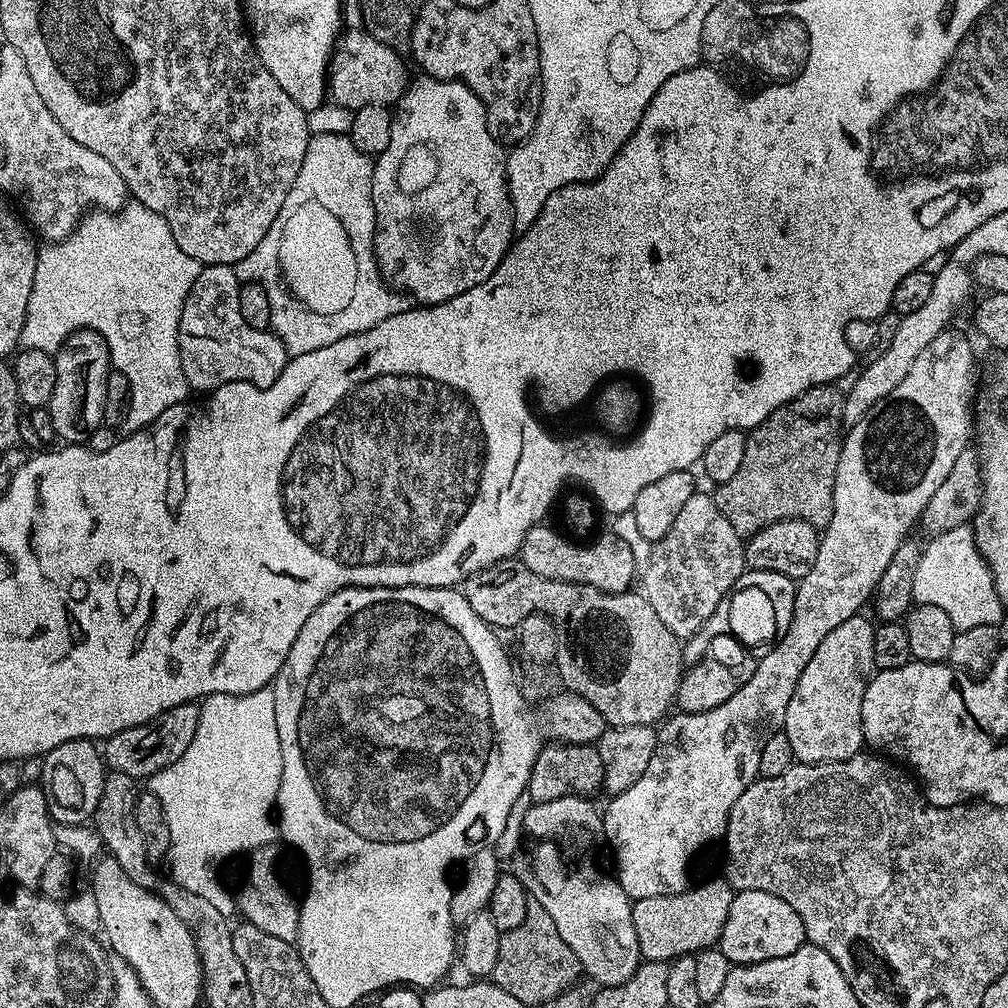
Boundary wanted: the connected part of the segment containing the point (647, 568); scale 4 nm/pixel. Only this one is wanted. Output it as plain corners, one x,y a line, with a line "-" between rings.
698,490
690,496
670,530
651,545
650,558
643,565
640,578
642,595
681,640
699,632
746,571
743,539
718,510
715,499
703,492

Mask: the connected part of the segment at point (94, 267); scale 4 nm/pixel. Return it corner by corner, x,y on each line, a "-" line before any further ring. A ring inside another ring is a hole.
125,203
119,212
92,210
77,224
64,240
41,247
36,254
34,286
26,320
22,326
20,344
24,348
55,354
65,347
68,337
88,329
96,332
108,347
108,359
117,372
126,374
130,382
128,413
118,426
121,433
137,432
150,426
170,406
178,406
189,399
190,389
182,370
180,352
168,348
168,308
136,308
136,244
152,244
156,240
156,221
160,216
145,204

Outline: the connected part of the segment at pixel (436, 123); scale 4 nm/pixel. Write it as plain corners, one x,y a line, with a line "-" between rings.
427,74
421,75
421,77
421,80
413,79
408,87
405,88
403,96
396,101
394,111
392,112
390,146
386,146
386,150
382,150
382,154
375,157
374,160
374,167
372,169
372,205
374,206
374,214
376,215
376,233
372,239
372,253
376,255
376,265
380,267
380,274
383,276
385,284
389,288
395,288
396,291
407,294
417,305
423,306
426,304
441,304
458,294
462,294
466,290
470,290
474,286
478,286
482,282
486,282
486,278
490,278
490,274
494,274
494,270
500,265
502,258
507,254
510,245
513,243
514,225
512,222
512,204
508,200
508,158
506,148
505,145
499,144
490,134
490,130
486,126
486,110
482,106
482,102
474,94
474,90
470,90
461,80
436,80
433,76

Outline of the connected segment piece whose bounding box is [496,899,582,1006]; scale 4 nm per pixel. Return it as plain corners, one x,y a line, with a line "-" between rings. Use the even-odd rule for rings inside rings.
534,899
528,901
526,918
522,918
522,926
514,926
514,930
500,937
497,969
503,970
508,960
512,964
520,960
520,976
524,980
501,979
500,988
506,990
506,994
512,994
514,998
518,998
518,1002
526,1006
544,1003
547,1005
560,993
567,992
577,983
576,979
581,979
582,976
582,969
574,950
570,950
570,946
562,942
562,934
558,934
558,926
554,926
554,918
550,918
550,914
546,914
546,910
542,910
542,906
-
512,940
537,940
540,948
528,948
519,956
518,953
512,952

